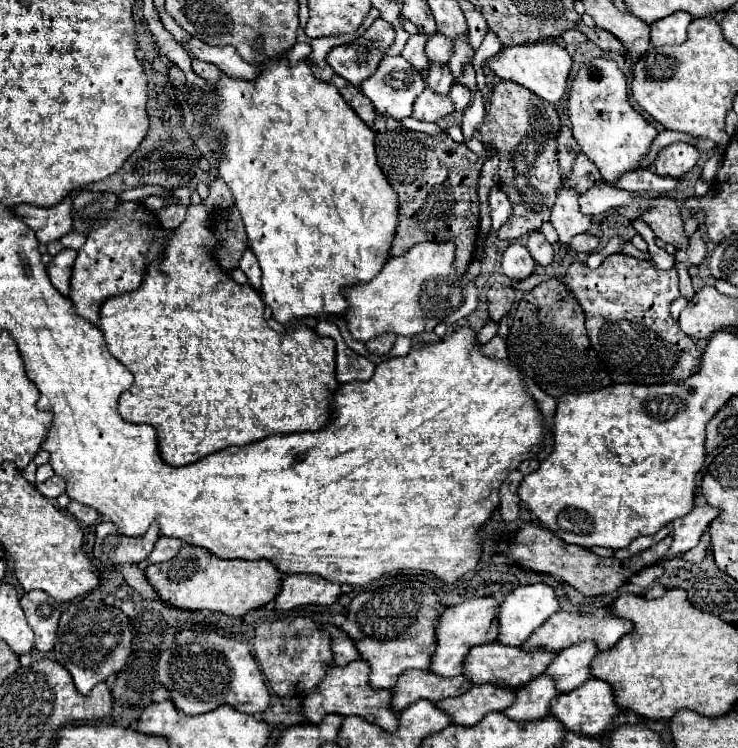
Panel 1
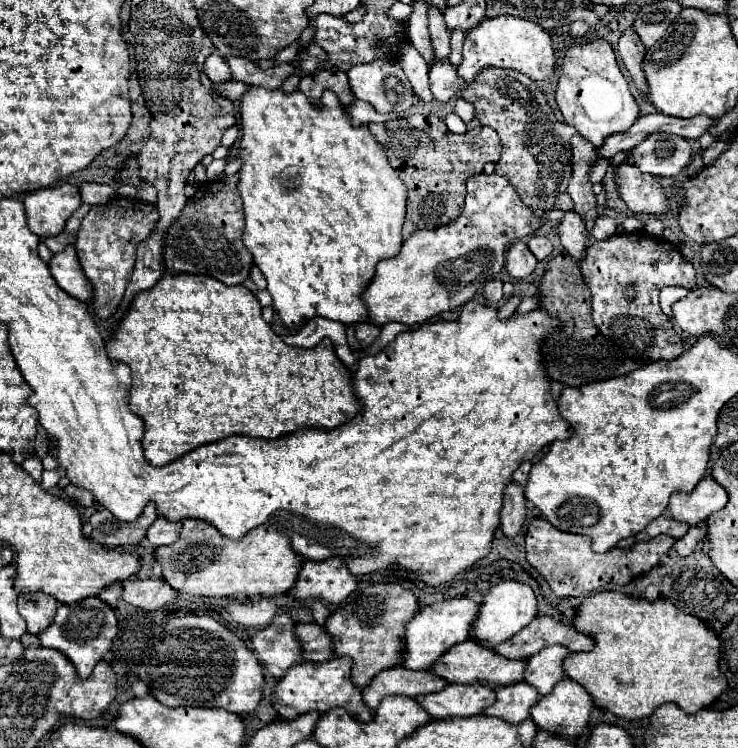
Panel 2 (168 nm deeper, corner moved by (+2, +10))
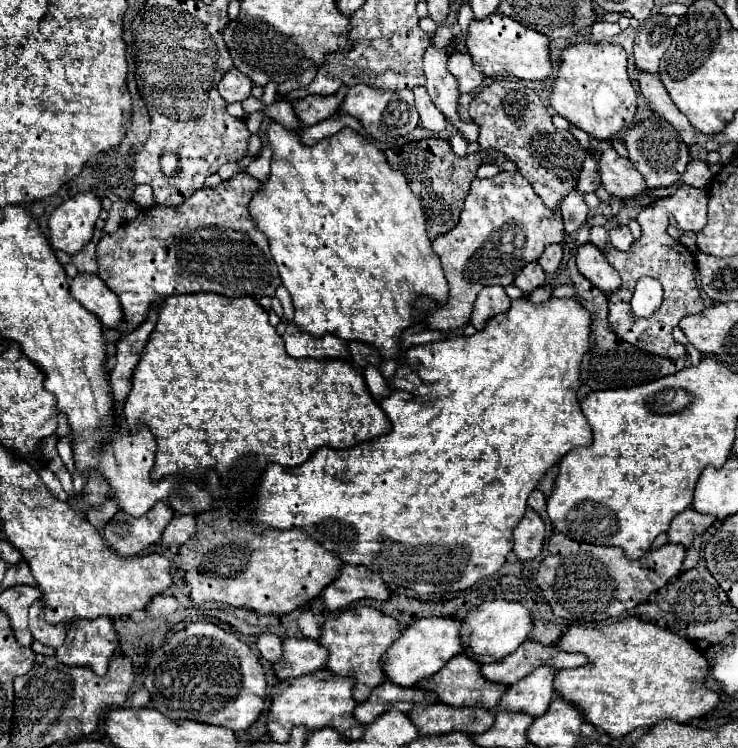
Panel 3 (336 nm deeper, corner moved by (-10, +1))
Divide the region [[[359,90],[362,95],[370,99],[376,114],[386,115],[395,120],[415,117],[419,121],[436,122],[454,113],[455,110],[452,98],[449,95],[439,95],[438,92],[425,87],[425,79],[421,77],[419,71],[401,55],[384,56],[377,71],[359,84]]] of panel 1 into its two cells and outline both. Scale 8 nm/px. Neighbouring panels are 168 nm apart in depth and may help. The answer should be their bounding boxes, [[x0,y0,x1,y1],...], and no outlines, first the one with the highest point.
[[359,55,425,120],[411,87,455,122]]

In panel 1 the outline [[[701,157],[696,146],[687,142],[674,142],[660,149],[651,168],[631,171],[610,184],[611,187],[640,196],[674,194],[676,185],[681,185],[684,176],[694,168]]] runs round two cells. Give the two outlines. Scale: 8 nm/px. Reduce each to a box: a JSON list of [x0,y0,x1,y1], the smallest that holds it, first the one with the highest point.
[[651,142,701,181],[610,168,681,197]]

